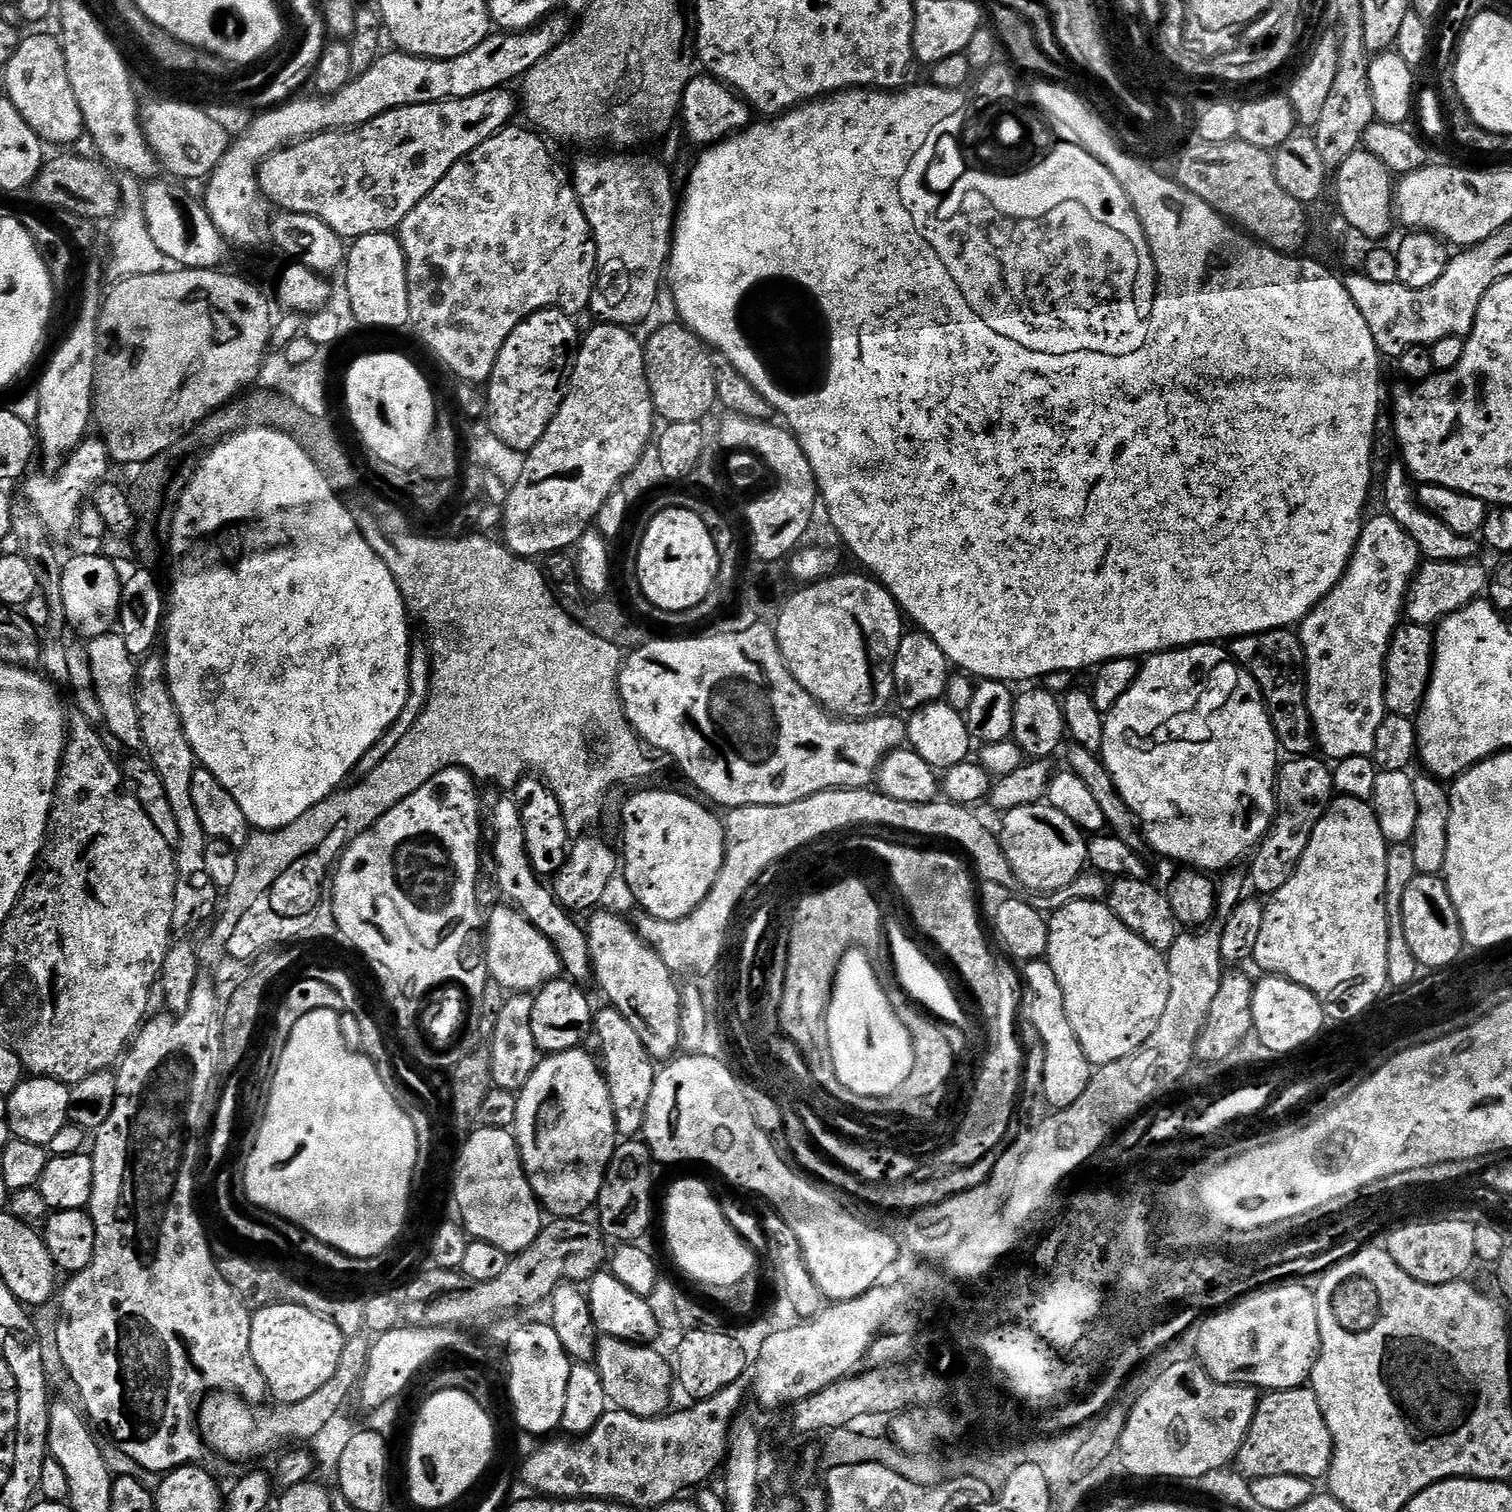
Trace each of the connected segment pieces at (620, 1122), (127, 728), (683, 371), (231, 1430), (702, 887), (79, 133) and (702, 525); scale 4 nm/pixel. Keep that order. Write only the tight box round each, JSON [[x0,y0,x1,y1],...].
[[594,1006,658,1138],[87,632,141,751],[644,322,718,423],[198,1334,373,1460],[622,792,724,920],[3,35,85,145],[636,508,720,614]]

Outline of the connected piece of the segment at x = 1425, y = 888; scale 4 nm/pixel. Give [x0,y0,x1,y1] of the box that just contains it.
[1402,875,1465,970]

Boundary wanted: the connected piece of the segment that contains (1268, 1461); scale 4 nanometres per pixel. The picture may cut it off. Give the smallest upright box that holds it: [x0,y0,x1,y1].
[1234,1387,1334,1482]

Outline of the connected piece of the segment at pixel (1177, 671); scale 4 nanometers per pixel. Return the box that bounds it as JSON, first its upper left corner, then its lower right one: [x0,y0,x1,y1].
[1102,643,1282,874]

